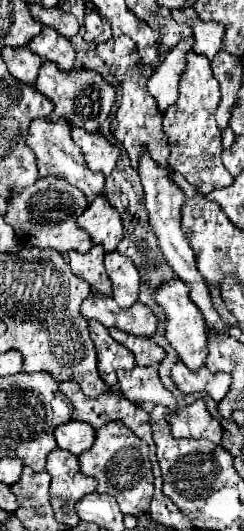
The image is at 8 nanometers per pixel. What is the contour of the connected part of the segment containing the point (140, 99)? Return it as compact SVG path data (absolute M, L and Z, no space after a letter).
M119 36L119 38L109 38L109 40L111 40L113 48L111 48L109 56L103 60L107 62L113 76L121 84L121 102L119 102L119 108L117 108L113 120L111 120L111 132L123 144L123 148L127 150L135 168L137 168L137 160L139 160L143 146L149 148L149 154L153 156L153 160L157 164L167 166L169 142L165 140L165 134L163 134L161 112L157 110L157 102L153 100L153 96L149 96L149 90L147 90L147 80L153 74L153 70L141 62L141 58L137 54L137 46L129 36Z

